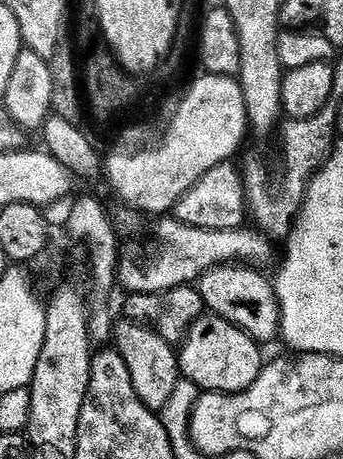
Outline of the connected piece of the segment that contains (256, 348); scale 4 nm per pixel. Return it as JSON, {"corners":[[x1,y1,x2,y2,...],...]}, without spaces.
{"corners":[[206,312,183,335,179,346,179,370,188,381,197,385,198,391,239,394,260,376,263,369,261,350,262,347,238,326]]}

